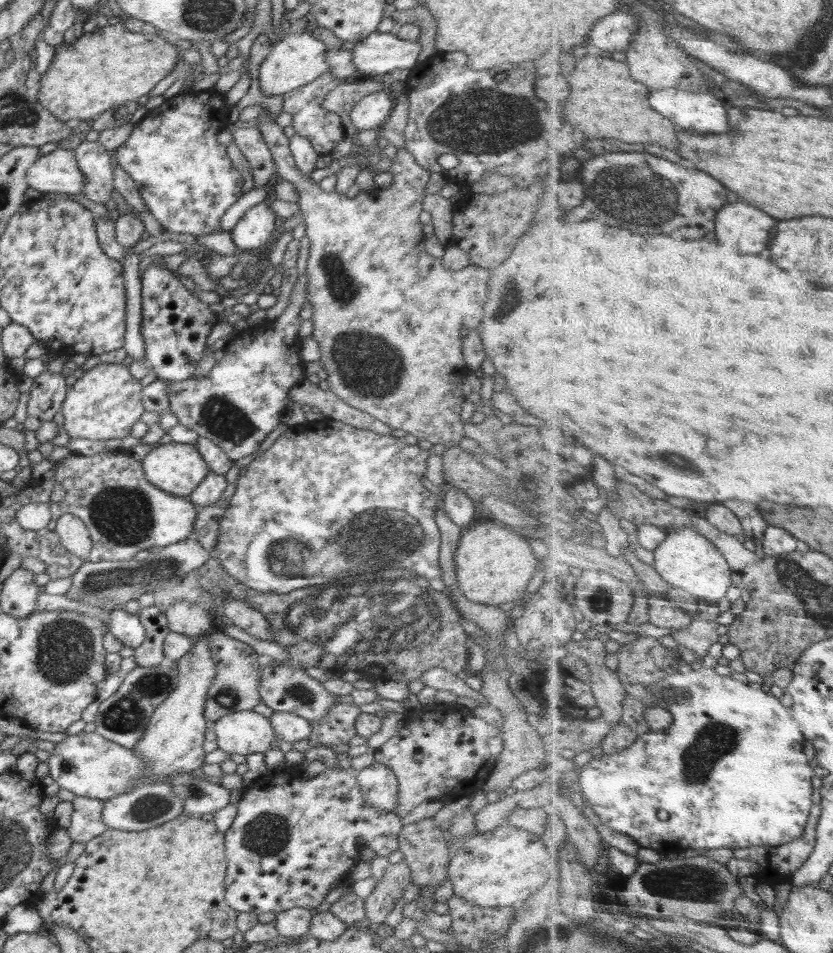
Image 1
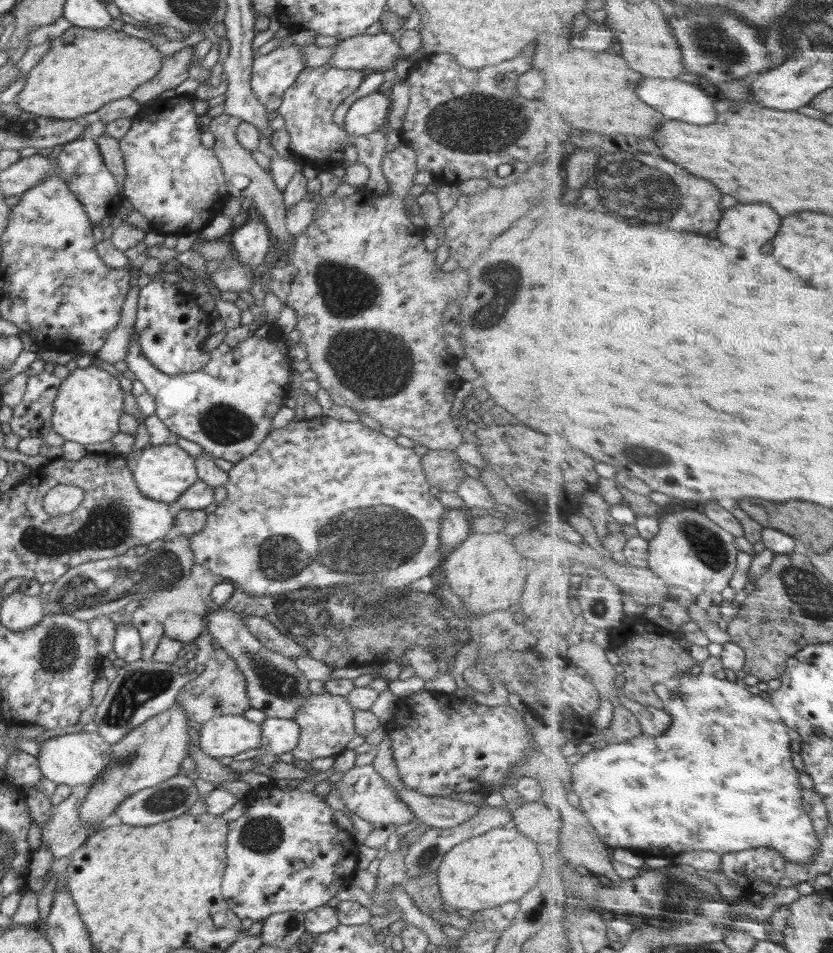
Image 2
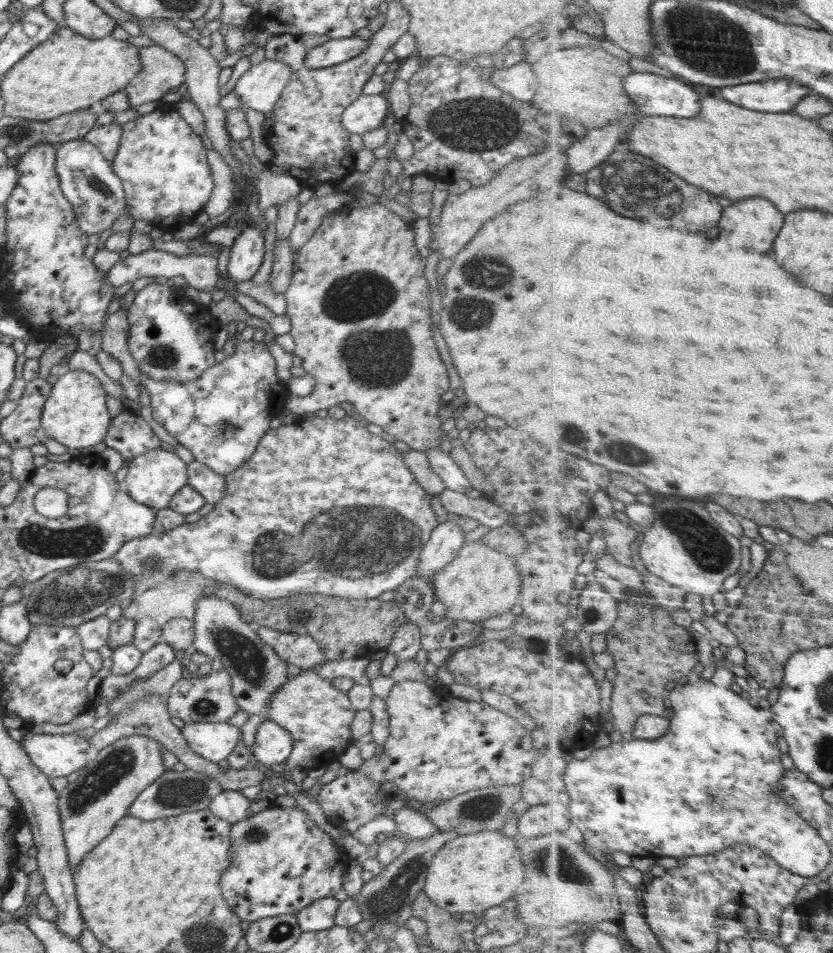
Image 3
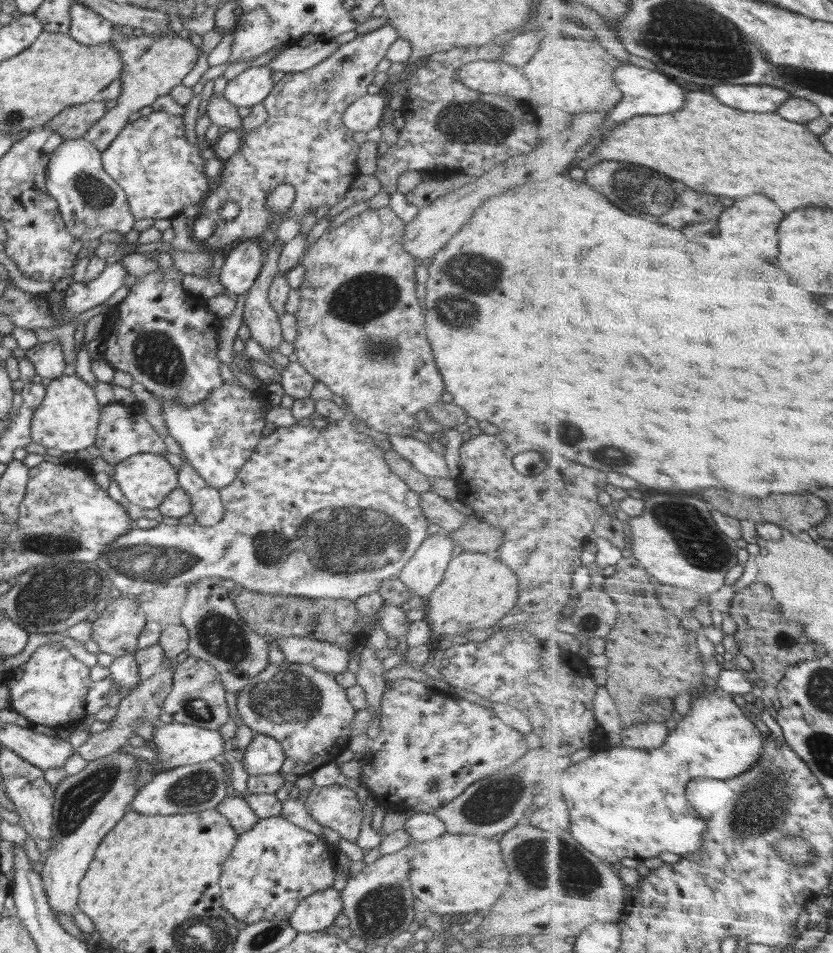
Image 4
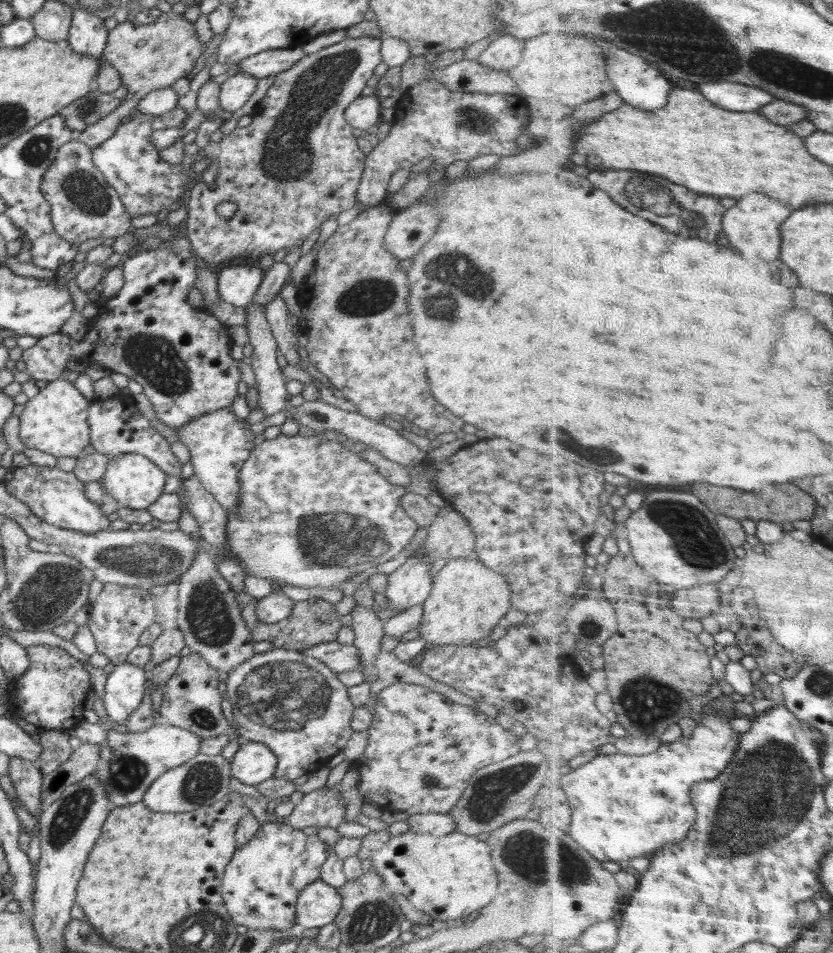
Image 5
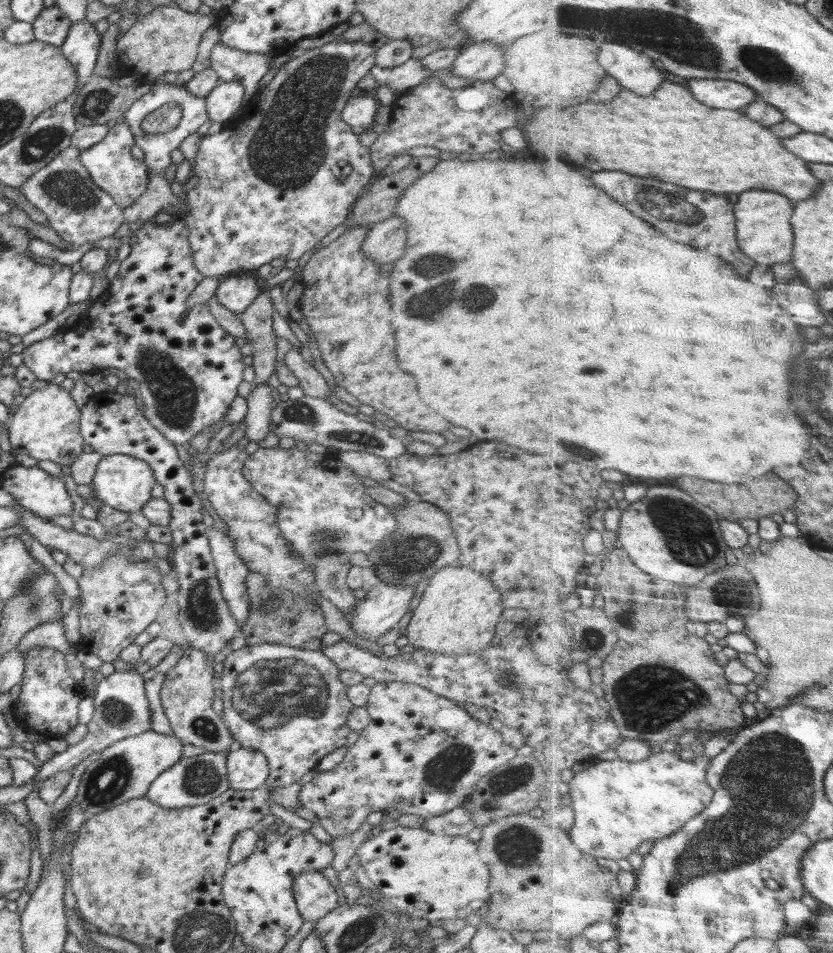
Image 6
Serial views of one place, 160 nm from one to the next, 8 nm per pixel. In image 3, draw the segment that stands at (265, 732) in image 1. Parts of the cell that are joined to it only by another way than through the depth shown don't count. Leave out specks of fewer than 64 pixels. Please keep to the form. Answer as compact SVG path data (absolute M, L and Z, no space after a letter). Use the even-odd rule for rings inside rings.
M227 722L179 724L189 747L206 761L225 764L228 755L240 742L240 727Z

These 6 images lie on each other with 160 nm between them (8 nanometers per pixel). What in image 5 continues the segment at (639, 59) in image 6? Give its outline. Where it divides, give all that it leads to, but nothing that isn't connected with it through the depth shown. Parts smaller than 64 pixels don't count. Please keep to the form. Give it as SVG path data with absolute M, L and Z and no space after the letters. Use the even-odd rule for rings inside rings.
M598 39L602 42L602 48L609 59L608 71L610 78L616 84L618 93L631 105L646 110L658 110L664 108L670 100L670 95L674 92L673 81L668 78L659 67L650 66L650 62L642 55L632 54L629 50L624 50L621 46L606 39Z

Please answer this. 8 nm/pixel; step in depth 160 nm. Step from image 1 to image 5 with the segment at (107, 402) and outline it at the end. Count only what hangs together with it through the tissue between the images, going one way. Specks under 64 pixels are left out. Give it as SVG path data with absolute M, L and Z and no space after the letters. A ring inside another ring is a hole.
M59 377L49 382L40 392L29 398L20 414L20 440L28 448L37 448L56 458L78 458L90 444L88 407L93 399L86 400L74 383Z

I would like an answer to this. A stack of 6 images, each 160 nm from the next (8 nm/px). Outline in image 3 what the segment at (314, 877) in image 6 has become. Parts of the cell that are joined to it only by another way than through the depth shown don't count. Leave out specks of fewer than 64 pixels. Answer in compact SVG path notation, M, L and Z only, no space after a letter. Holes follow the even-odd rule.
M334 897L320 898L320 900L314 900L310 906L302 908L297 913L300 930L305 933L332 928L335 925L338 904L338 900Z

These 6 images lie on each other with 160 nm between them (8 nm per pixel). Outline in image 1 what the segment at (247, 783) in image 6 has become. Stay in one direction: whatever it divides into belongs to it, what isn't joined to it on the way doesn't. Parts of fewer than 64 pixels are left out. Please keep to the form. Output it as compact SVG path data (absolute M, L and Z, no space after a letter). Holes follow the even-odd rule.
M273 712L269 721L275 732L275 740L298 743L306 741L311 733L309 720L290 712Z

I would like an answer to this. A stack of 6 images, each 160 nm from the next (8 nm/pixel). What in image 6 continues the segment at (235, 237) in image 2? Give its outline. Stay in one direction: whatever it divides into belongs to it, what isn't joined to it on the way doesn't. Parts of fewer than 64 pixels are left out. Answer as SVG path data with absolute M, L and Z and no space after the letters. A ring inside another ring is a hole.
M254 273L221 278L215 296L218 303L236 315L244 313L262 292L261 280Z

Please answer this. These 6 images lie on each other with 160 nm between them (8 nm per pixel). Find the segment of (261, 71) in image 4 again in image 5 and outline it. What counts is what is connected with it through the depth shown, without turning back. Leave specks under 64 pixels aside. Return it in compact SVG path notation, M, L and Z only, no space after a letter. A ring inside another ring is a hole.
M246 72L237 73L220 85L219 104L221 110L235 112L242 108L252 96L258 85L258 79Z

